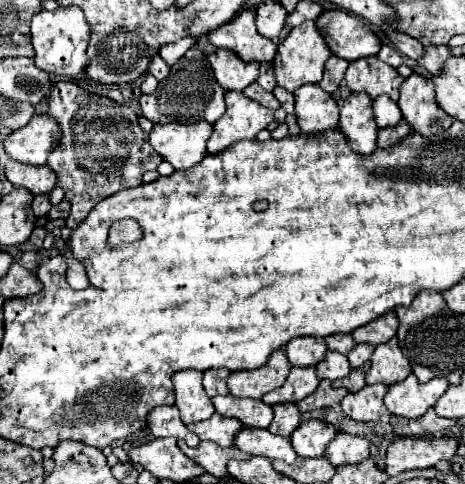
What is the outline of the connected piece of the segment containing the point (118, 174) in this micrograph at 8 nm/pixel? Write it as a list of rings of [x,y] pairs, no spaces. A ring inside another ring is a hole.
[[[58,82],[50,92],[48,106],[50,106],[50,116],[58,122],[60,130],[62,130],[60,144],[56,146],[52,156],[48,156],[48,166],[58,174],[58,186],[66,194],[64,200],[68,200],[72,206],[72,214],[66,220],[66,224],[70,228],[74,228],[74,224],[80,224],[86,218],[86,214],[102,198],[120,190],[126,190],[126,188],[140,186],[142,174],[148,170],[156,170],[156,166],[162,162],[160,156],[156,156],[156,152],[152,152],[152,146],[148,144],[148,134],[142,132],[142,128],[138,126],[136,112],[130,110],[128,106],[116,104],[104,96],[88,94],[86,90],[78,88],[74,82]]]

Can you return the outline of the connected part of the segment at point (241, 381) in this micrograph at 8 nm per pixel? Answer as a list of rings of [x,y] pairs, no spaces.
[[[276,350],[262,368],[232,372],[228,376],[228,390],[236,398],[262,398],[286,382],[290,368],[286,352]]]

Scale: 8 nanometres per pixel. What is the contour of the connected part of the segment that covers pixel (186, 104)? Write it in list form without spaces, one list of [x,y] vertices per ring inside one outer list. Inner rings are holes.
[[[192,46],[170,70],[168,84],[158,84],[158,90],[150,96],[140,96],[140,108],[148,120],[154,124],[166,124],[166,122],[180,122],[180,124],[192,124],[206,120],[208,124],[214,124],[224,114],[224,88],[216,84],[216,78],[212,76],[212,68],[208,68],[206,54]]]

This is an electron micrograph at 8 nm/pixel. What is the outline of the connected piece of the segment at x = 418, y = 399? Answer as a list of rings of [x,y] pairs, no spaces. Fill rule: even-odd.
[[[410,374],[404,382],[392,384],[388,388],[388,394],[384,396],[384,404],[390,414],[414,420],[424,416],[446,392],[446,388],[448,388],[446,380],[432,378],[430,382],[422,384],[414,374]]]

